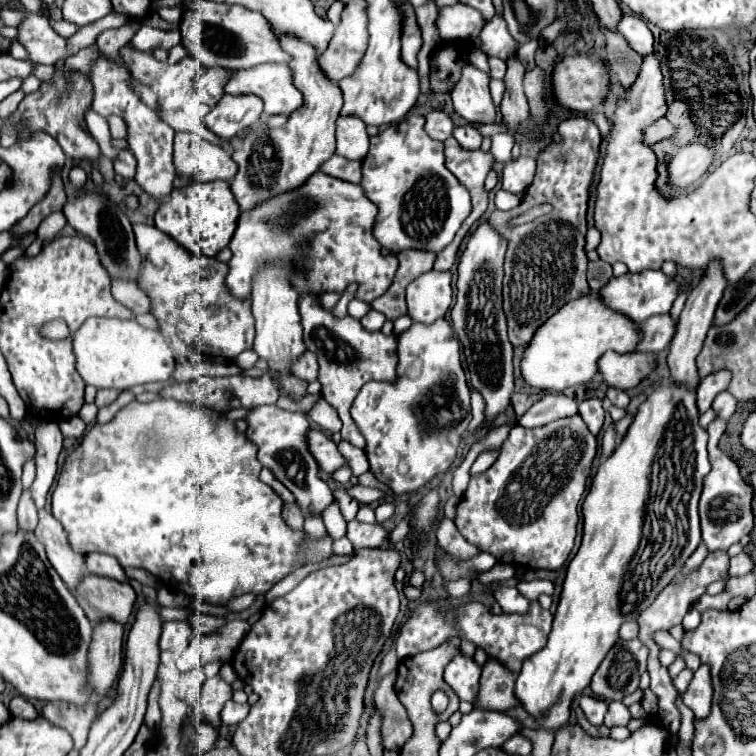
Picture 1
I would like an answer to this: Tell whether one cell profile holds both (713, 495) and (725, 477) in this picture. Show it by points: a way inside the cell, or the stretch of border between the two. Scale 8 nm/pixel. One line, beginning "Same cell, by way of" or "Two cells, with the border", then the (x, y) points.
Same cell, by way of (723, 488)

